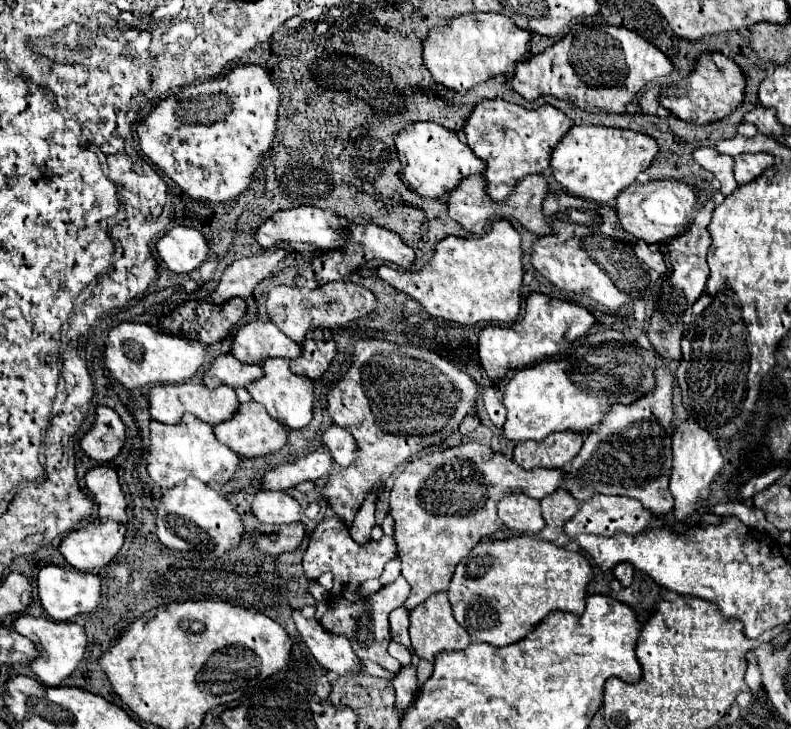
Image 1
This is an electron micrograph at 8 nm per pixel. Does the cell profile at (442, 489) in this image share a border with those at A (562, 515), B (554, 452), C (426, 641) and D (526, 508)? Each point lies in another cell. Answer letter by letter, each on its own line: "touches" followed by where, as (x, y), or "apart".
A: touches (550, 493)
B: touches (534, 467)
C: touches (428, 597)
D: touches (510, 494)

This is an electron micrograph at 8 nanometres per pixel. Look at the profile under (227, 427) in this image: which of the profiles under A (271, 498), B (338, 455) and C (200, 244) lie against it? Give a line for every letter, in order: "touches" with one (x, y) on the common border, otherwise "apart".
A: apart
B: apart
C: apart

